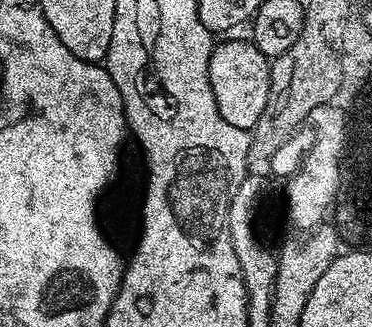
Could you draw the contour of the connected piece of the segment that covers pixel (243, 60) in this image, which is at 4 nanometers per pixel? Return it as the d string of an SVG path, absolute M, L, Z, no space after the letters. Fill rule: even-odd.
M219 40L215 44L208 67L210 86L212 95L216 95L216 107L220 115L224 115L224 120L232 123L232 127L250 131L263 114L268 100L270 66L271 62L254 46L253 40Z

